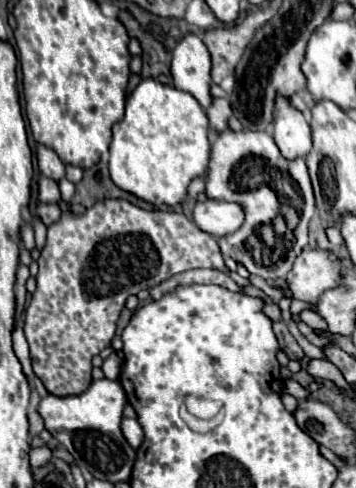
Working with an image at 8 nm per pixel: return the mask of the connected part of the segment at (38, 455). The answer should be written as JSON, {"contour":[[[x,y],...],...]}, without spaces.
{"contour":[[[47,445],[31,447],[29,459],[31,459],[31,467],[41,467],[41,465],[45,465],[51,459],[51,449]]]}

